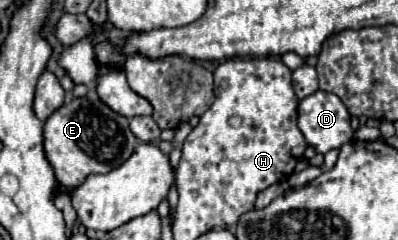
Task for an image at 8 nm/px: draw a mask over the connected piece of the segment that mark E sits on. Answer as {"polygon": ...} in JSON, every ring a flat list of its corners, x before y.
{"polygon":[[73,97,69,103,61,105,51,119,47,117,43,125,45,157,51,163,59,185,67,189,75,189,91,173,109,173,123,165,135,151,135,145,137,139,129,131,127,117,115,113,101,99]]}

